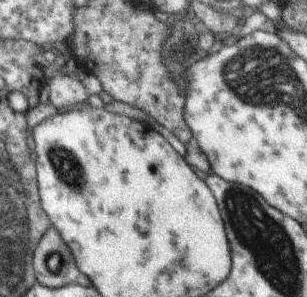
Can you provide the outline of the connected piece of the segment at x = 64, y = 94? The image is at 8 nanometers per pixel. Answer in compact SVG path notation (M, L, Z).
M56 74L46 82L48 101L58 112L82 105L87 98L87 91L75 76Z

